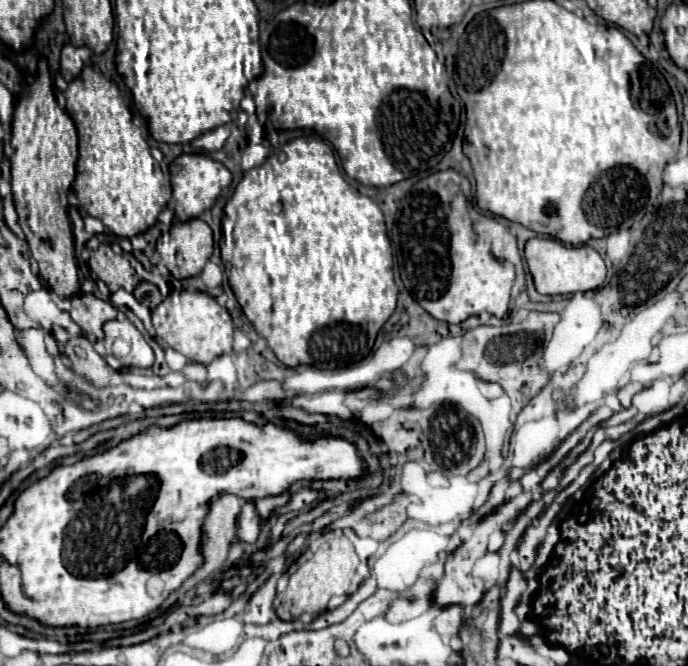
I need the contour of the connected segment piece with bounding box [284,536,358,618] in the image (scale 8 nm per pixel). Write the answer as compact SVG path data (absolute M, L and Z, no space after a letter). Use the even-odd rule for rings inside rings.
M346 536L334 538L332 544L314 552L308 562L298 566L298 570L294 574L290 574L290 582L288 582L284 600L286 600L286 606L292 612L292 616L300 618L304 612L310 612L310 614L320 612L326 608L330 598L346 596L350 592L350 582L354 578L356 568L358 568L358 556L354 552L352 542Z

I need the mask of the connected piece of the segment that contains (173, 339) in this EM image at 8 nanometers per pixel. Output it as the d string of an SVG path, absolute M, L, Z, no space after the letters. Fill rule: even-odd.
M188 292L170 294L154 312L152 312L156 334L176 352L184 354L190 362L210 364L214 358L232 352L232 318L224 306L206 294L206 292Z

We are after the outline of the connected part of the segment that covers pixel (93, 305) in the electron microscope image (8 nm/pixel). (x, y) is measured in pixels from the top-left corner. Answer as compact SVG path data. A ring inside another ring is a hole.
M78 292L72 296L70 316L84 332L102 340L104 338L102 326L104 326L104 322L116 318L116 308L110 302L96 298L94 294Z

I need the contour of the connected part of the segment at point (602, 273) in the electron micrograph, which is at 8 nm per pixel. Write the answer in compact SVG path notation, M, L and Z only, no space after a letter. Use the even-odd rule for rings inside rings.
M530 238L524 246L528 270L540 294L574 294L598 290L606 280L606 266L602 256L590 246L564 246L554 238Z

